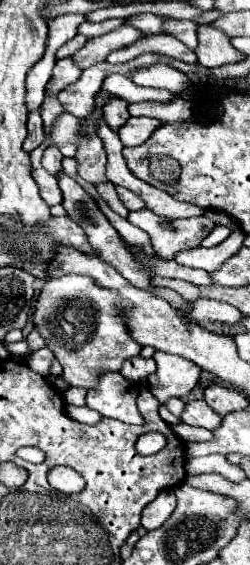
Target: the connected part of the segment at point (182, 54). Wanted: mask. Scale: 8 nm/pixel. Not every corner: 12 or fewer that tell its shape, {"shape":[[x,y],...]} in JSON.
{"shape":[[145,36],[115,50],[107,58],[121,64],[147,53],[166,55],[188,64],[197,62],[193,50],[175,37]]}

